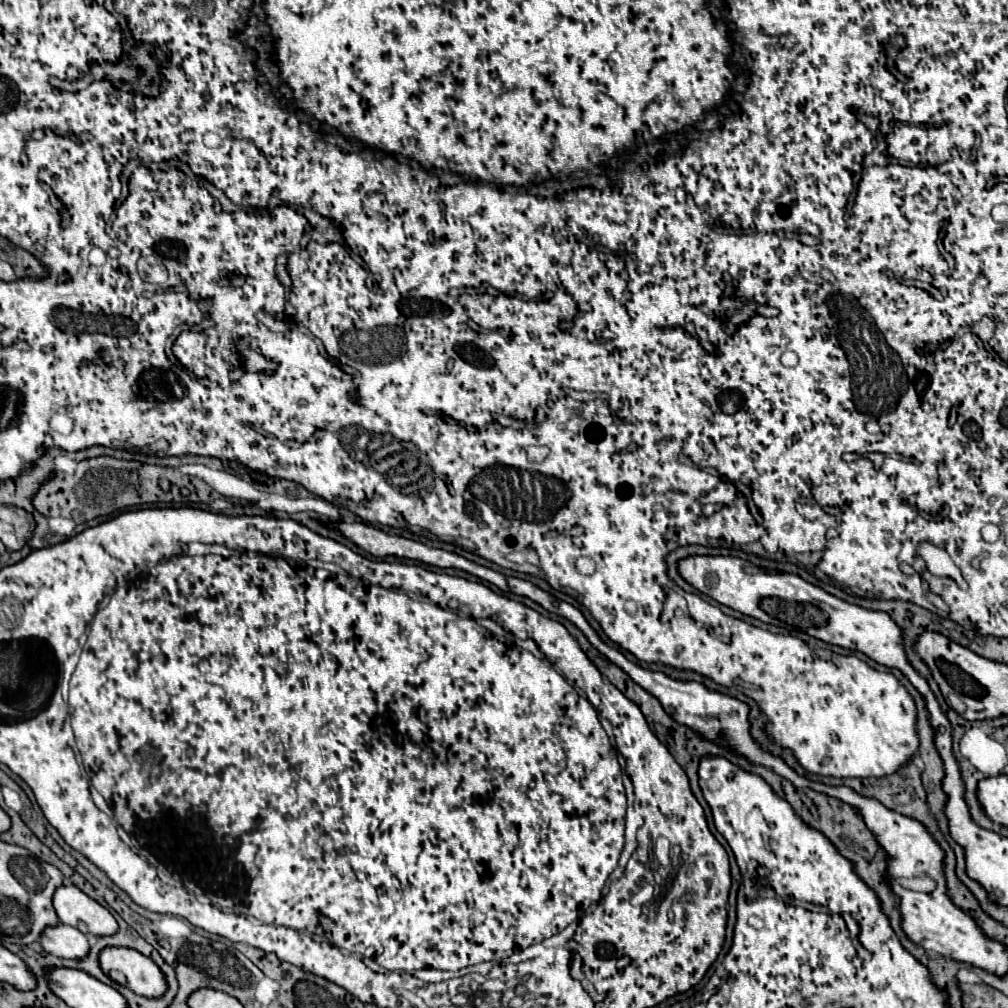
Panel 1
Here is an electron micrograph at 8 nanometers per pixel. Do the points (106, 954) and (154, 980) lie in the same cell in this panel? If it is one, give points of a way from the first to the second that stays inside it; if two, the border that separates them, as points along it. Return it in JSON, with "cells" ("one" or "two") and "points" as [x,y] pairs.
{"cells":"one","points":[[147,973]]}

